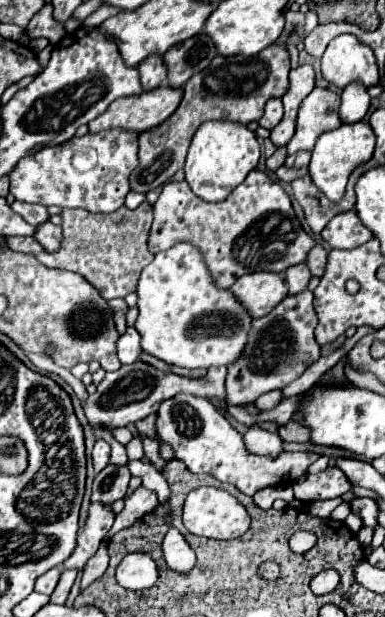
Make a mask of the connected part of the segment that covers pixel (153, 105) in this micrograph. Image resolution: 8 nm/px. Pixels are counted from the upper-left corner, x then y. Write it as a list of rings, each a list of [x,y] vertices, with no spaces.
[[[166,85],[166,87],[156,87],[156,89],[140,93],[140,95],[130,95],[130,97],[116,99],[114,103],[110,103],[110,107],[100,117],[96,117],[94,121],[88,123],[90,133],[100,133],[100,131],[114,129],[114,127],[130,129],[130,131],[136,131],[136,133],[152,129],[152,127],[160,125],[162,121],[166,121],[178,109],[178,105],[182,101],[182,95],[184,95],[184,89],[172,89],[172,87]]]

